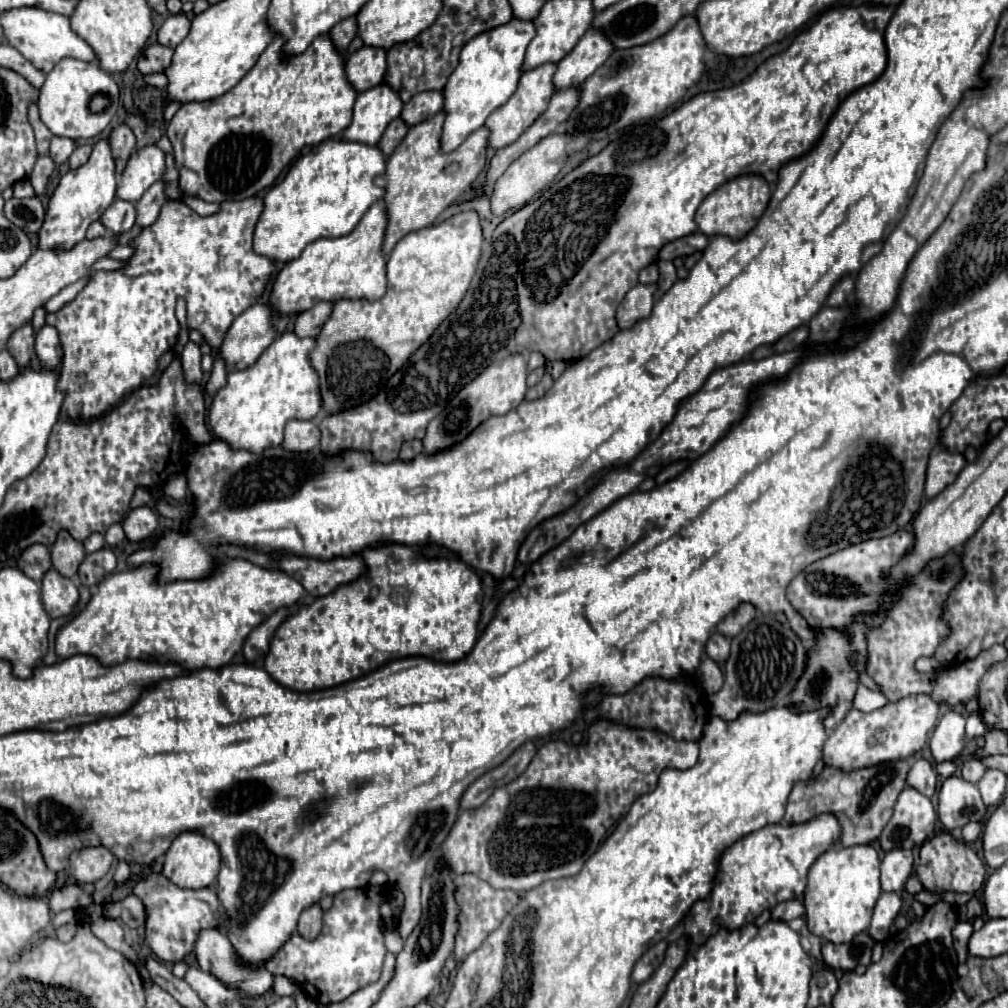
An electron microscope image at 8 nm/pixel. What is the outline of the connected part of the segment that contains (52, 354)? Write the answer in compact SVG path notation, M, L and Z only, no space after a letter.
M48 324L36 336L36 356L44 370L56 370L62 362L62 346L58 340L58 332Z

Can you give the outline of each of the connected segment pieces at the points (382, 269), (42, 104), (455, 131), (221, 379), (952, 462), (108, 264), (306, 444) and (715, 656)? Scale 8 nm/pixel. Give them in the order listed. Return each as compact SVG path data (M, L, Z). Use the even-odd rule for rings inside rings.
M378 200L348 236L310 242L300 258L286 262L276 274L270 290L270 306L274 306L280 316L286 316L310 310L318 302L382 298L386 292L386 258L382 254L386 222L384 200Z
M64 58L62 62L58 62L58 66L54 66L50 74L46 74L46 80L38 96L40 120L48 126L48 130L54 136L64 136L72 140L88 140L100 134L110 124L116 108L118 108L118 86L112 80L112 76L102 68L98 68L96 62L82 62L74 58ZM94 94L104 94L110 100L110 106L100 114L92 114L88 110L88 102Z
M512 18L508 24L498 26L490 32L484 32L476 38L472 38L460 52L460 64L450 74L446 86L444 86L444 130L442 130L442 152L456 150L466 136L476 132L480 126L484 126L486 118L508 98L514 94L520 74L522 74L522 62L526 48L530 40L536 36L536 28L532 22L524 22L518 18Z
M216 358L216 364L214 364L214 368L212 368L212 372L210 372L210 378L208 378L208 382L206 382L206 394L216 394L222 386L226 384L226 366L224 366L224 362L220 360L220 358Z
M940 444L930 452L926 470L926 498L928 494L938 494L940 482L954 482L954 478L964 468L964 456L946 452Z
M102 258L94 264L94 270L120 270L124 268L126 262L124 260L114 260L114 258Z
M290 420L284 428L282 448L290 452L308 452L320 442L320 430L312 420Z
M714 632L714 634L708 638L704 650L706 650L706 656L712 658L716 664L724 664L726 658L728 658L728 654L730 654L730 640L724 638L722 634Z

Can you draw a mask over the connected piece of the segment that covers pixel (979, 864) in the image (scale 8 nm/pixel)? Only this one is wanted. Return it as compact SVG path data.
M942 832L922 844L916 878L922 882L926 892L976 892L984 886L986 866L968 844L956 840L950 832Z

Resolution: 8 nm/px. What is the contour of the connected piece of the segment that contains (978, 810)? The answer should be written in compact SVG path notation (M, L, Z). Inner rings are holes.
M950 776L938 792L938 816L946 830L962 828L968 822L984 822L986 806L974 784L960 776Z

